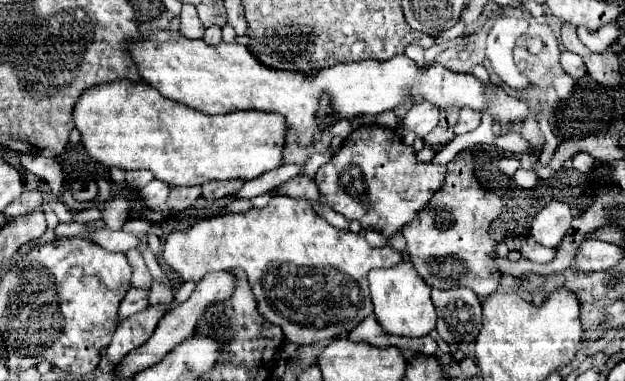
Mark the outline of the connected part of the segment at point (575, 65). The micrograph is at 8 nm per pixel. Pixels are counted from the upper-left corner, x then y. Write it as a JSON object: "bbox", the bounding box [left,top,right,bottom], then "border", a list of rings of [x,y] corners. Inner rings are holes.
{"bbox":[559,51,587,79],"border":[[[563,51],[559,61],[561,61],[563,71],[565,71],[567,75],[571,75],[573,79],[579,79],[579,77],[583,77],[583,75],[587,73],[587,69],[585,69],[585,65],[583,65],[581,57],[579,57],[579,55],[575,55],[575,53],[571,53],[571,51]]]}

